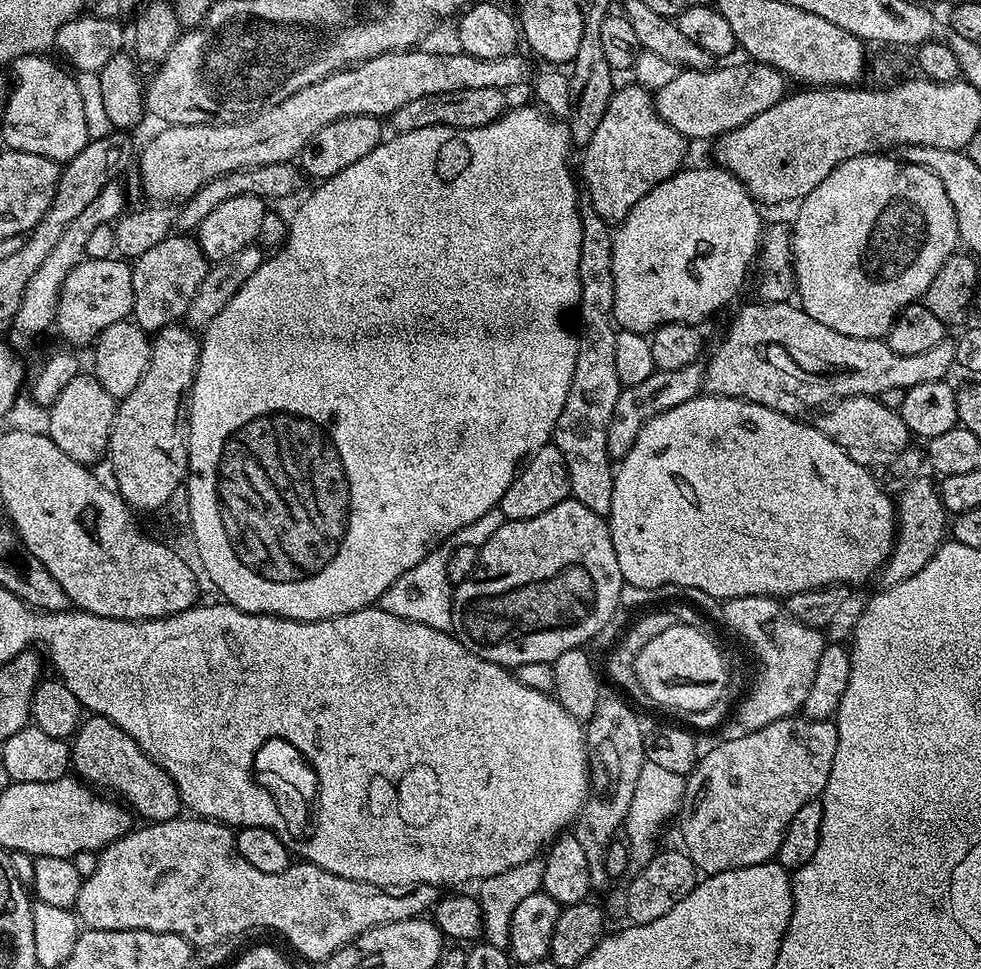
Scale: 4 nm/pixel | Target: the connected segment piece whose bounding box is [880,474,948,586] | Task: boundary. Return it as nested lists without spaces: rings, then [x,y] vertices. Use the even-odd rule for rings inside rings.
[[[921,474],[897,495],[896,543],[893,544],[892,552],[880,571],[883,585],[897,584],[912,574],[918,573],[945,541],[948,513],[941,502],[935,481],[932,482],[927,476],[929,475]]]

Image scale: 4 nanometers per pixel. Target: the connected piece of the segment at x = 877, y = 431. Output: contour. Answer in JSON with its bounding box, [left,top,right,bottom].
[818,396,910,466]

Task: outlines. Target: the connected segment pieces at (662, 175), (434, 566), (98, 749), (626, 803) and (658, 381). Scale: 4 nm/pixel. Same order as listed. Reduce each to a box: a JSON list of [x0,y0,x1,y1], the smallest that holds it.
[[580,82,689,226],[378,507,505,632],[70,715,181,821],[574,695,645,890],[608,362,705,457]]

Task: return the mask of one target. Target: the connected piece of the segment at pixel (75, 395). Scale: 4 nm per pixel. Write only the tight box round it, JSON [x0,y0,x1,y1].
[46,374,117,466]

